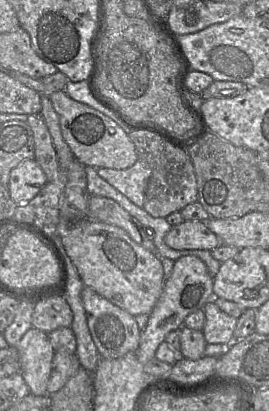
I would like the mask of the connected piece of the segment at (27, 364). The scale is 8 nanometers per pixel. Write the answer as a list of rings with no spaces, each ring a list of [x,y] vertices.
[[[32,327],[16,345],[23,378],[34,395],[48,395],[47,386],[55,353],[48,334]]]

